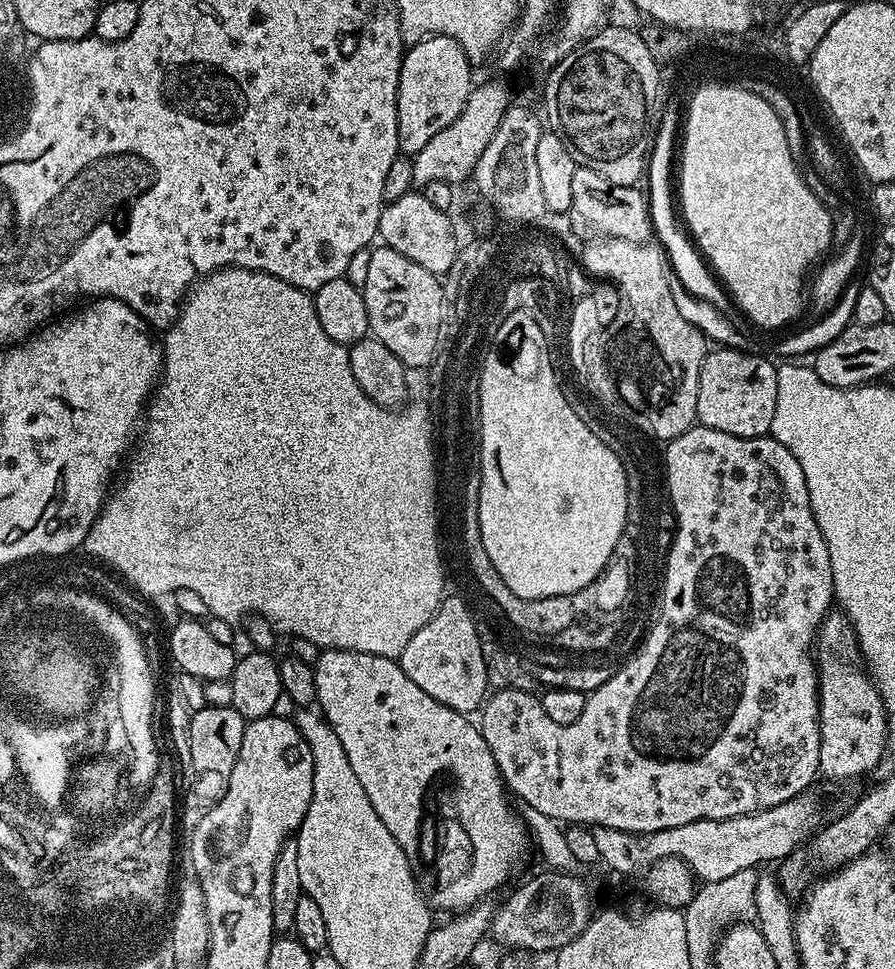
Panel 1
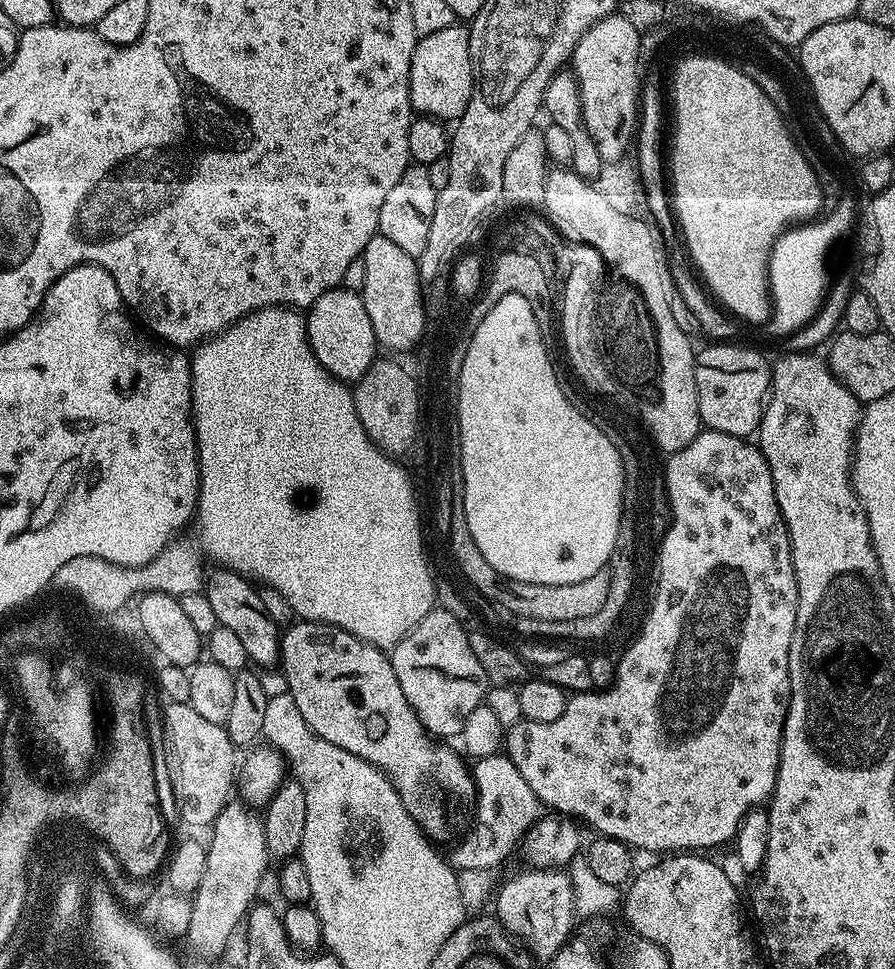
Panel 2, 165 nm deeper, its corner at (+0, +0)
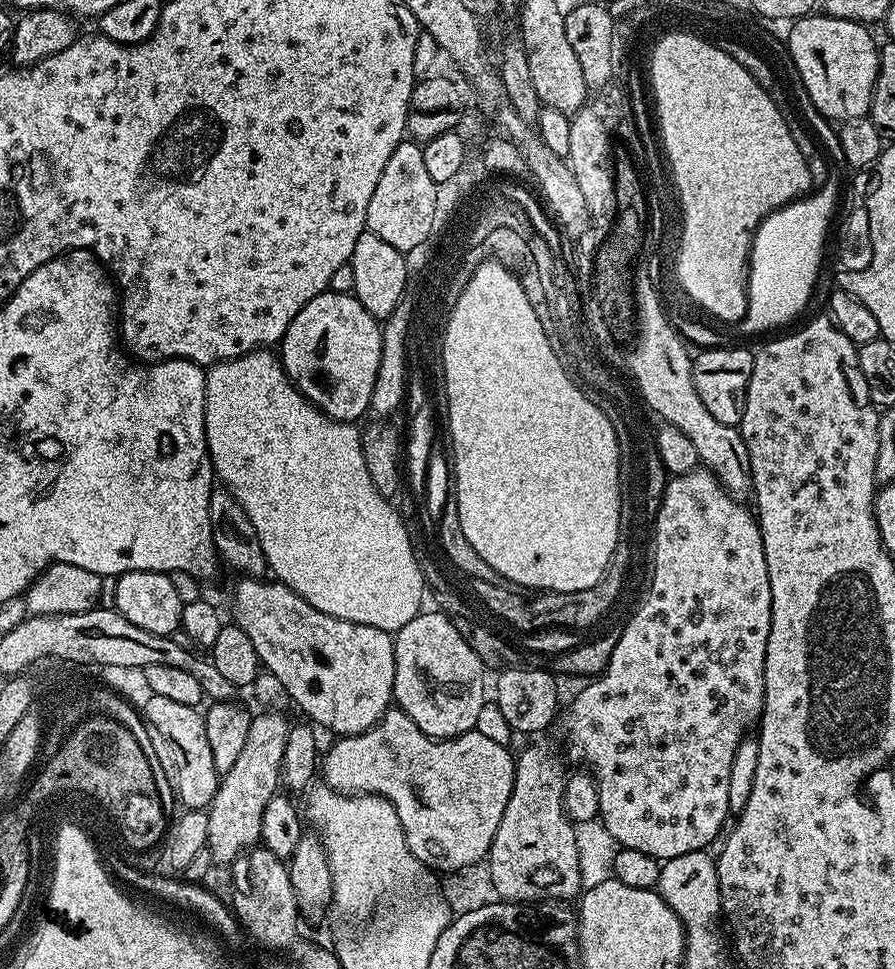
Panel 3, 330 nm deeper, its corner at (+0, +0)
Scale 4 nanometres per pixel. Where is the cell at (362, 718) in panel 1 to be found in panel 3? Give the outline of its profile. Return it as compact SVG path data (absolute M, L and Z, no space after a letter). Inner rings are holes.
M240 578L237 581L232 592L231 619L249 635L261 665L282 682L288 700L296 703L313 725L329 728L337 737L360 735L379 723L394 700L396 641L393 633L322 614L314 610L310 602L294 594L294 590L271 579Z

